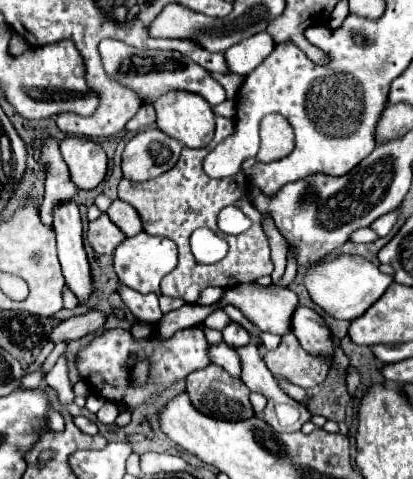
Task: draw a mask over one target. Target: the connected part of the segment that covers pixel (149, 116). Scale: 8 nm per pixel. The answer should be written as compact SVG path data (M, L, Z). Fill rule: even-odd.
M143 104L141 108L139 108L139 112L127 122L127 130L143 130L143 128L147 128L147 126L151 126L151 124L155 124L155 110L153 110L153 104Z

